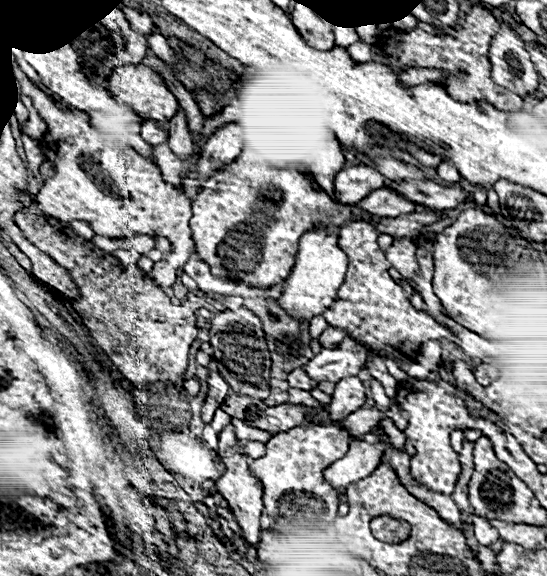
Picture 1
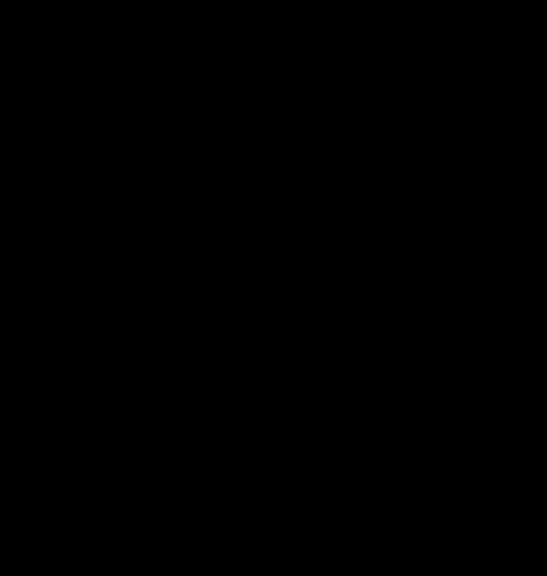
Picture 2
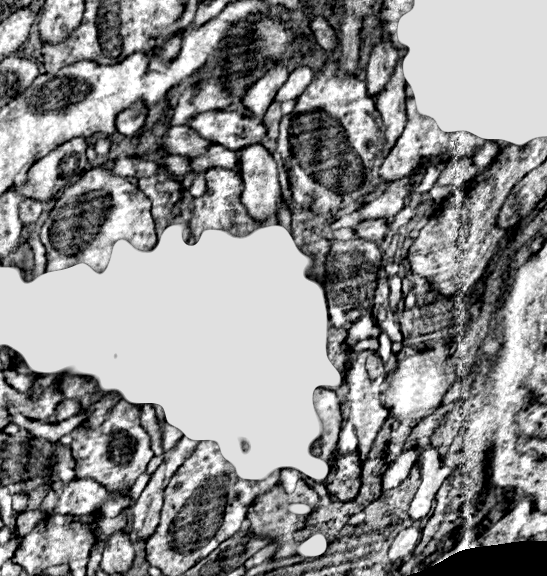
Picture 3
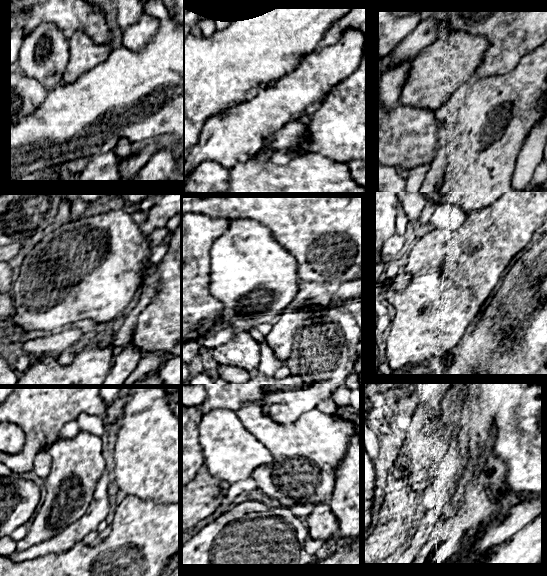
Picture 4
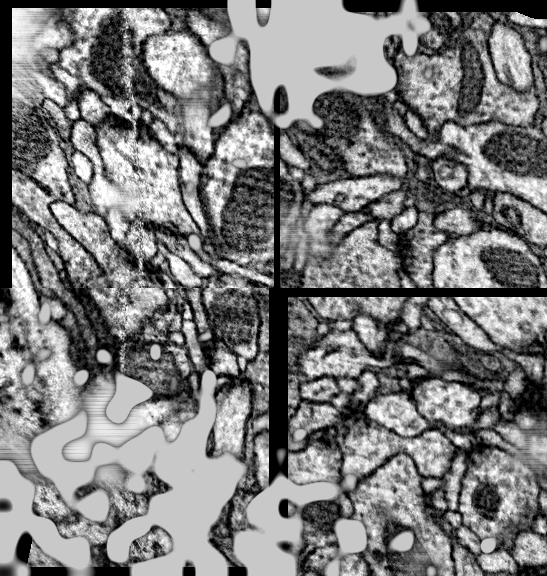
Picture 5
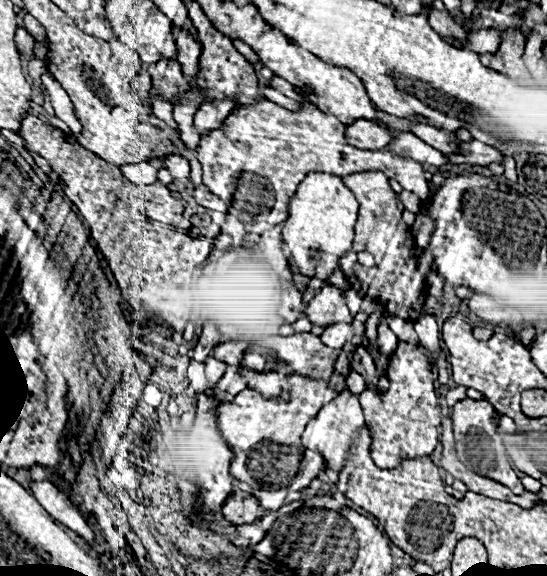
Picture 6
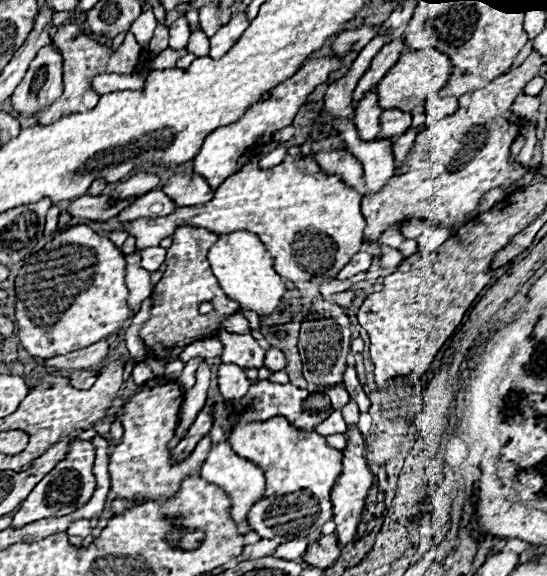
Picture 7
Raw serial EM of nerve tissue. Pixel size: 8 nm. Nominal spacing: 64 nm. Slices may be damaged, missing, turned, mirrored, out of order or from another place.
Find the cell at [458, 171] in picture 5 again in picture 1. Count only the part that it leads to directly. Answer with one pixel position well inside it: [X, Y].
[447, 172]

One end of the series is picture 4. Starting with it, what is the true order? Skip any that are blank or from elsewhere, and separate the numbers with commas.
4, 6, 7, 1, 3, 5

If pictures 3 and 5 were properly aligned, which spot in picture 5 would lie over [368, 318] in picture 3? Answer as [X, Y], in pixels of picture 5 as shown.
[220, 359]

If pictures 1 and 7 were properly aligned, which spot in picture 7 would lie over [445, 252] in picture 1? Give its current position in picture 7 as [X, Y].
[106, 261]

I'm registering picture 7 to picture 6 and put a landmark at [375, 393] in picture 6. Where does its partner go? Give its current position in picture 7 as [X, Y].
[191, 445]

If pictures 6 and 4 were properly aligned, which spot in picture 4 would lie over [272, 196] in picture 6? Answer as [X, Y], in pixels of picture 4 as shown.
[309, 252]

